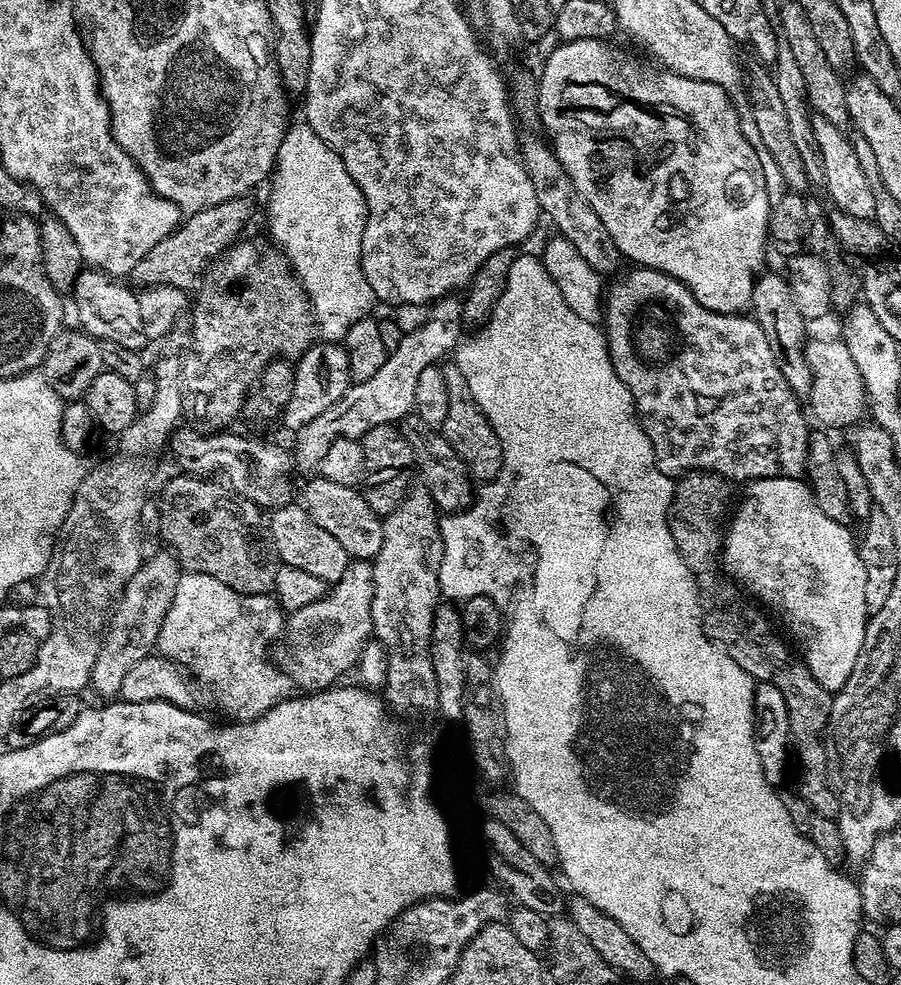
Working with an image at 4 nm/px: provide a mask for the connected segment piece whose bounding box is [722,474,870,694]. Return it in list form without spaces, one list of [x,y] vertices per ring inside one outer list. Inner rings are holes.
[[[777,474],[770,478],[762,478],[761,480],[749,480],[743,485],[743,488],[744,501],[737,508],[735,505],[734,515],[731,517],[724,534],[722,545],[723,567],[725,564],[728,567],[729,574],[737,576],[737,578],[732,578],[739,581],[741,585],[744,583],[770,611],[777,612],[780,615],[780,620],[788,627],[789,634],[800,643],[801,654],[799,653],[799,655],[802,657],[805,667],[808,668],[810,674],[818,680],[826,691],[836,694],[840,689],[847,689],[849,687],[848,679],[854,670],[854,662],[858,662],[858,654],[862,650],[866,626],[870,619],[870,613],[867,610],[865,599],[866,570],[863,569],[857,541],[854,538],[852,541],[852,536],[848,533],[850,531],[849,525],[834,522],[834,518],[830,518],[827,514],[822,514],[821,508],[818,507],[818,502],[814,502],[811,488],[808,487],[803,479],[795,480],[794,478],[786,478]]]

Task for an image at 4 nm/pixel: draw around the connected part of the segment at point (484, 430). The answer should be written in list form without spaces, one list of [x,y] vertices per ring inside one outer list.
[[[445,363],[441,367],[441,372],[446,382],[449,399],[442,434],[446,438],[446,442],[450,442],[450,446],[454,446],[454,454],[458,454],[458,458],[462,458],[462,462],[468,468],[468,475],[472,477],[473,481],[492,480],[504,468],[502,446],[498,442],[498,434],[494,434],[486,414],[482,414],[482,410],[474,402],[474,394],[470,394],[470,386],[466,383],[462,370],[458,370],[456,363]]]

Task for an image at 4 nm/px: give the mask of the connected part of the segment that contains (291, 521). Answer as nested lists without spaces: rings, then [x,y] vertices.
[[[299,503],[282,505],[273,514],[272,520],[270,516],[267,521],[266,532],[270,537],[271,551],[278,557],[280,564],[289,564],[298,570],[306,570],[306,574],[314,574],[314,578],[325,582],[335,582],[344,577],[350,563],[346,550],[342,550],[341,544],[327,530],[322,530],[322,526],[318,526],[318,522],[314,522],[314,518],[310,518],[310,514]]]

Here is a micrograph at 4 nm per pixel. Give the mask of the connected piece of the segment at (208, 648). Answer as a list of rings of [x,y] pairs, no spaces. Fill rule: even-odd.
[[[184,572],[178,582],[178,590],[174,590],[174,602],[170,602],[170,610],[166,610],[162,630],[156,639],[156,648],[159,655],[180,665],[189,677],[194,678],[197,685],[205,684],[213,702],[228,715],[225,717],[229,721],[257,720],[263,712],[289,699],[294,692],[291,678],[284,672],[276,672],[275,666],[267,664],[259,652],[259,648],[278,639],[283,628],[285,631],[286,620],[280,615],[282,609],[271,595],[242,594],[230,590],[226,582],[210,578],[210,574]]]

